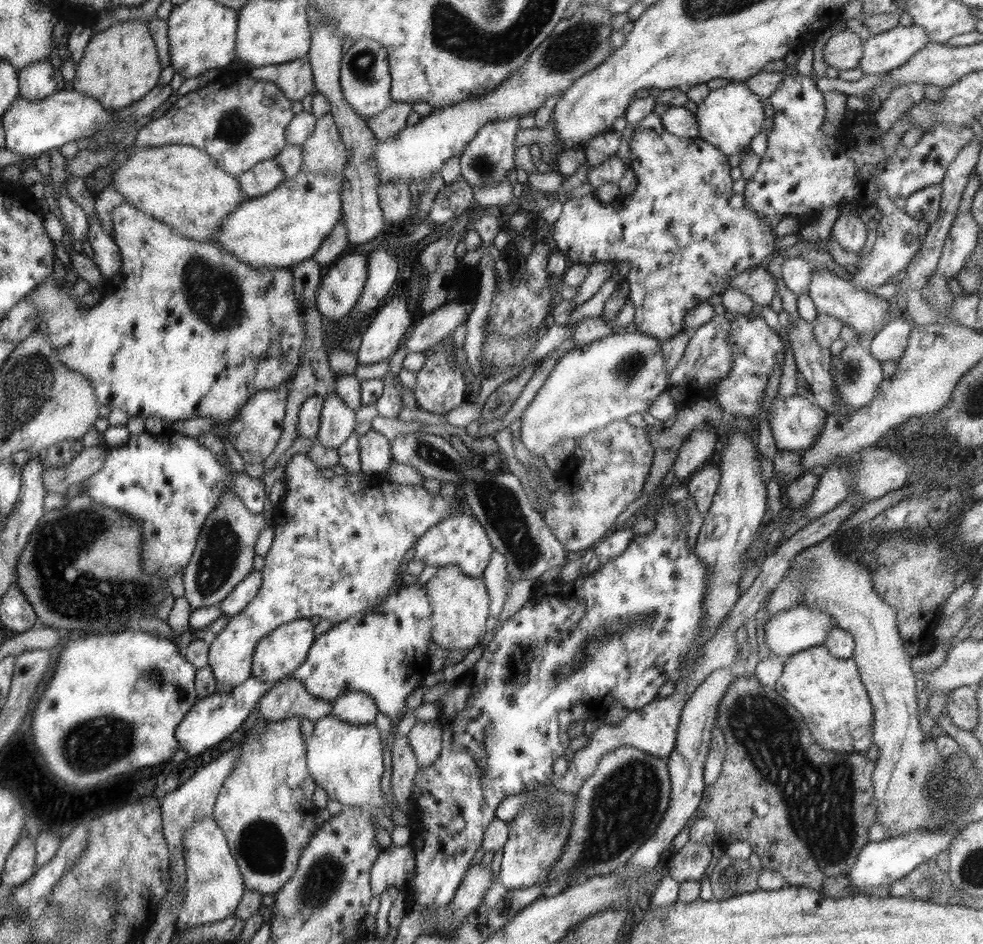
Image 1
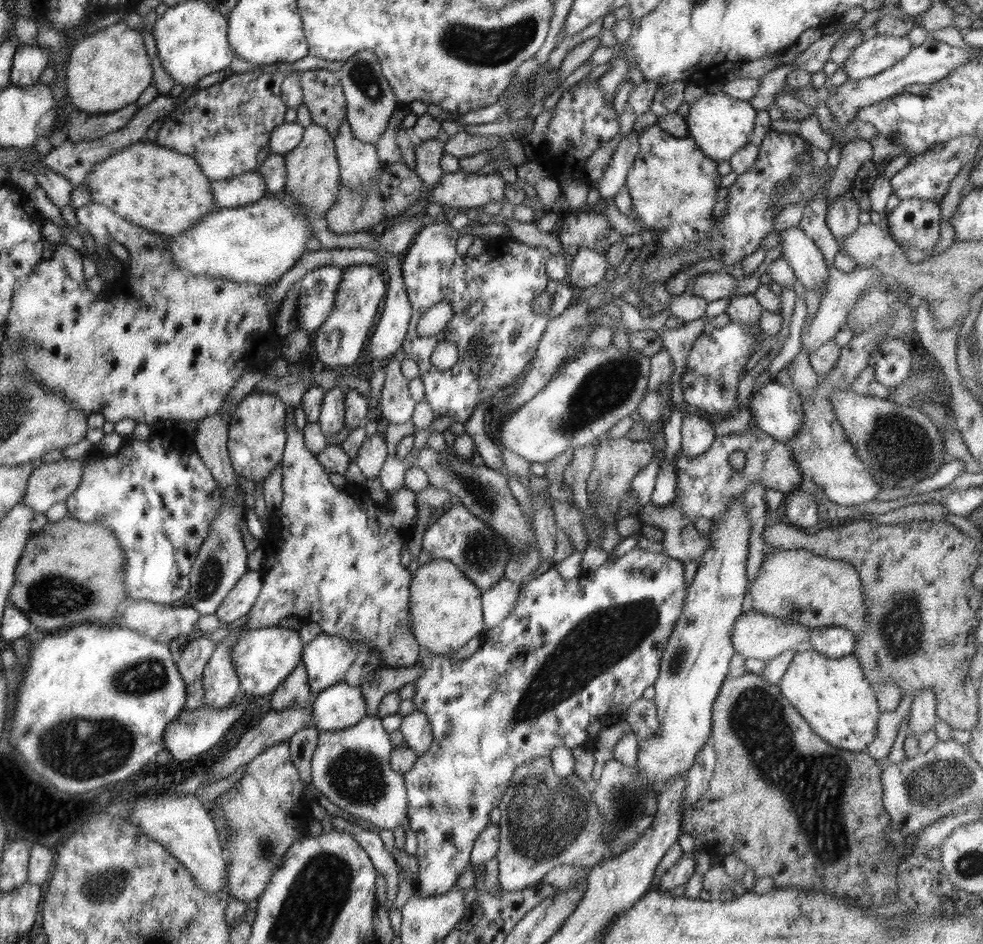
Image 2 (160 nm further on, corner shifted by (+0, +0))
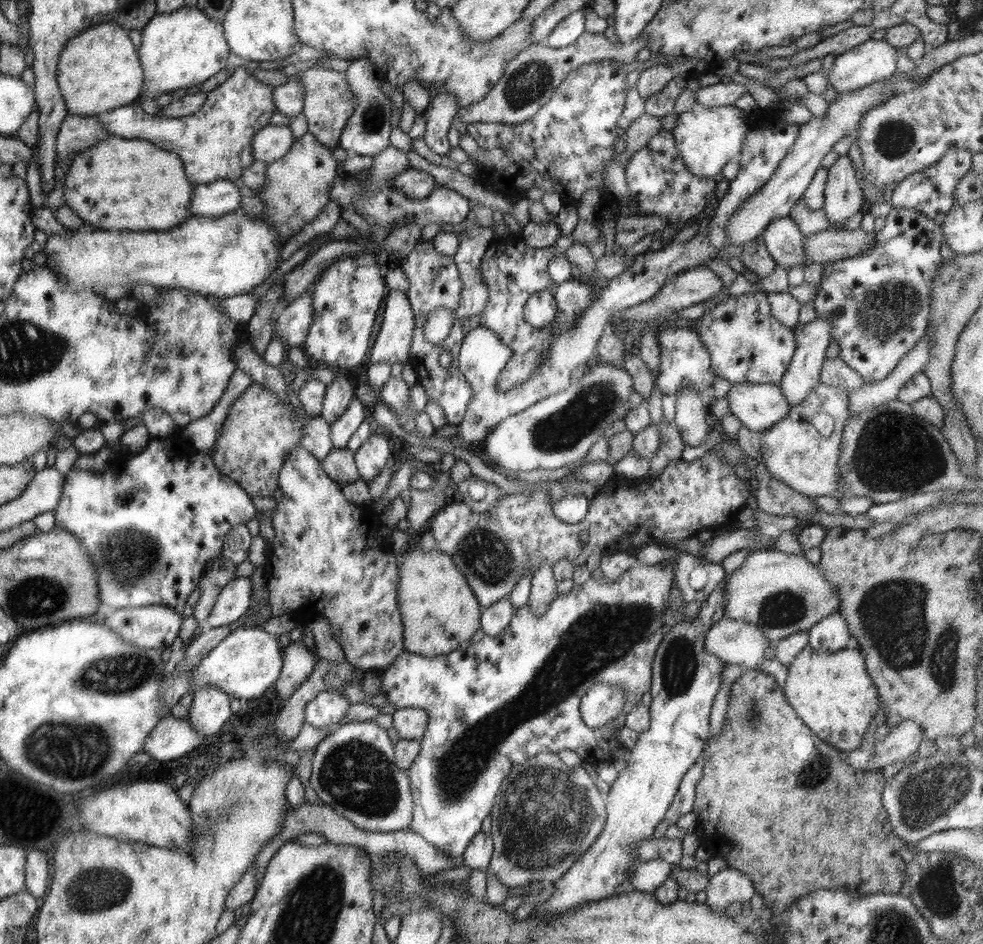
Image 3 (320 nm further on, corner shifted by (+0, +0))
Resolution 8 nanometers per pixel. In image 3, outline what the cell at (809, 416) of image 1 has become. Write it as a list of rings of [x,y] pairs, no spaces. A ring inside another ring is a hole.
[[[738,383],[725,397],[730,412],[753,434],[773,427],[790,408],[779,384]]]

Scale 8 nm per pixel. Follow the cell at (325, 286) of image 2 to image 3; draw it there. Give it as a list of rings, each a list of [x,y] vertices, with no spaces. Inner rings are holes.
[[[309,290],[284,309],[277,309],[273,323],[273,335],[279,336],[283,344],[301,346],[312,324],[312,295]]]

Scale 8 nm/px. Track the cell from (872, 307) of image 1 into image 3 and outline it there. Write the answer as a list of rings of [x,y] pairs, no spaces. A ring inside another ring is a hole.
[[[789,216],[772,219],[761,236],[770,256],[786,270],[808,265],[803,254],[803,234]]]

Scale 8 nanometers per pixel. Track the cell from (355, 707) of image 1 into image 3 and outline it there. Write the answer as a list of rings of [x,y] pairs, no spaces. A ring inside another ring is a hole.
[[[321,692],[305,706],[305,722],[316,728],[336,728],[350,705],[341,692]]]

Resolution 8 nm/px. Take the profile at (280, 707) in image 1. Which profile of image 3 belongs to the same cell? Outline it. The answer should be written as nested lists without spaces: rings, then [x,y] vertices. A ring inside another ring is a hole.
[[[302,640],[290,643],[283,652],[280,676],[274,682],[278,696],[284,701],[292,696],[294,691],[306,682],[316,663],[313,652],[308,650]]]

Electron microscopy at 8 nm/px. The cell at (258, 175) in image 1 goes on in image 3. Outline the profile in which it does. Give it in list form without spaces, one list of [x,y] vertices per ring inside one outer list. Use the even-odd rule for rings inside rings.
[[[234,180],[197,185],[192,198],[192,216],[222,216],[241,210],[240,191]]]

